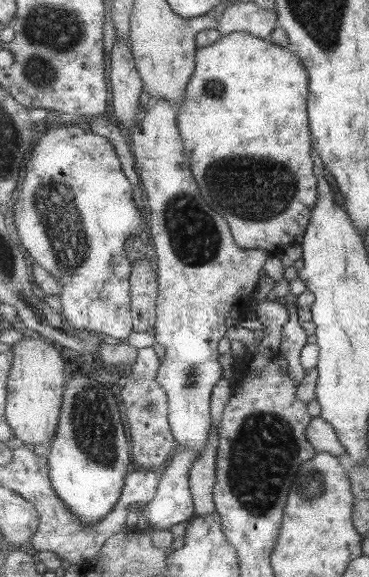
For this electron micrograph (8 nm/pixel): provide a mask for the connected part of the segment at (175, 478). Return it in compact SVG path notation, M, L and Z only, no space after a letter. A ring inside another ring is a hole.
M179 448L169 462L167 468L161 473L155 497L142 504L142 515L148 524L148 531L170 530L173 525L179 525L183 521L190 522L196 515L196 505L190 488L189 470L193 462L198 460L199 453L194 449Z

